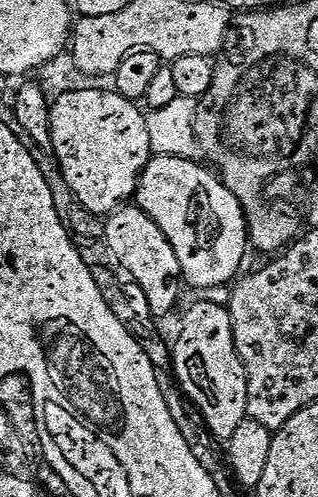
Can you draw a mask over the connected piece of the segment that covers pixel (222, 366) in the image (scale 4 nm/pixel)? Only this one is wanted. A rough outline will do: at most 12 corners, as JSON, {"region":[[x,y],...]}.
{"region":[[199,299],[173,340],[173,376],[217,439],[247,416],[226,304]]}

